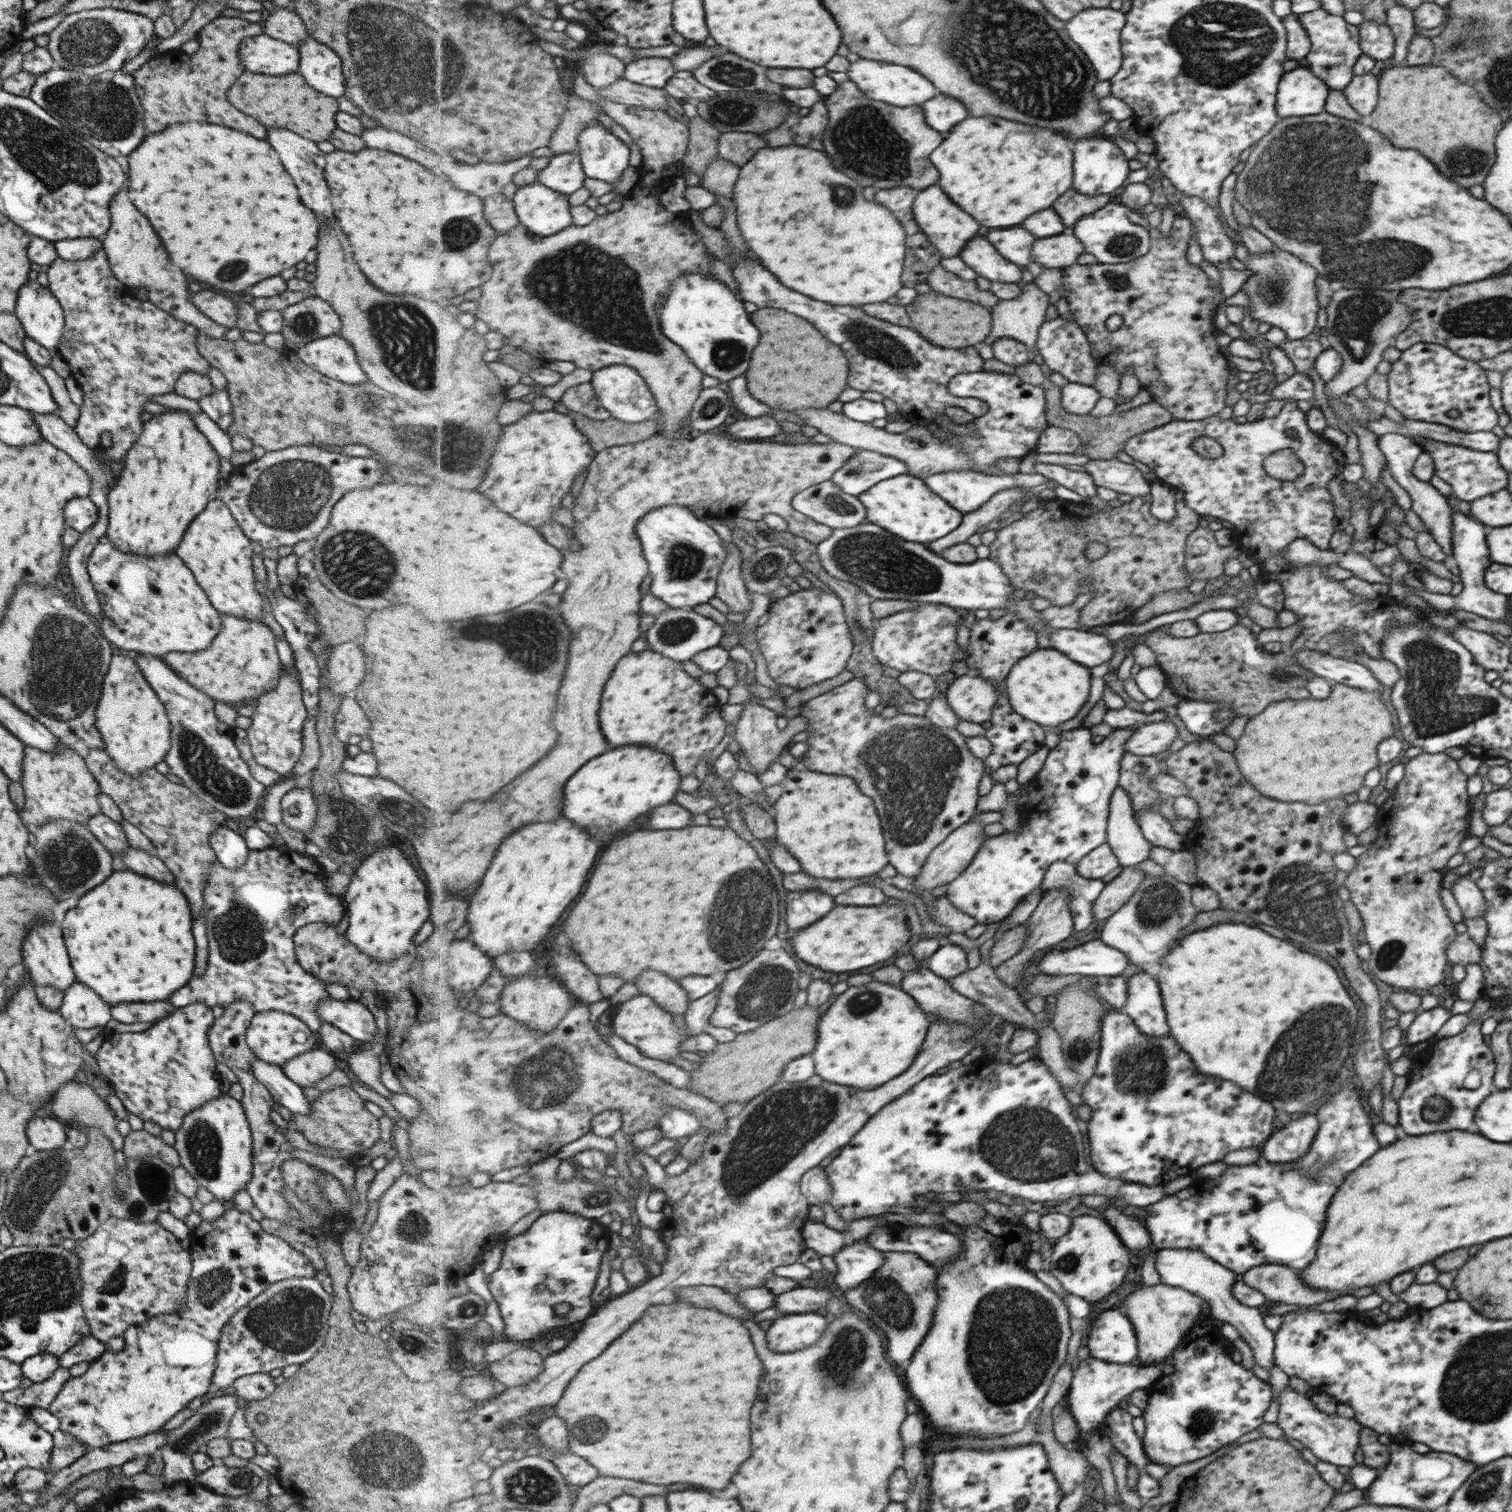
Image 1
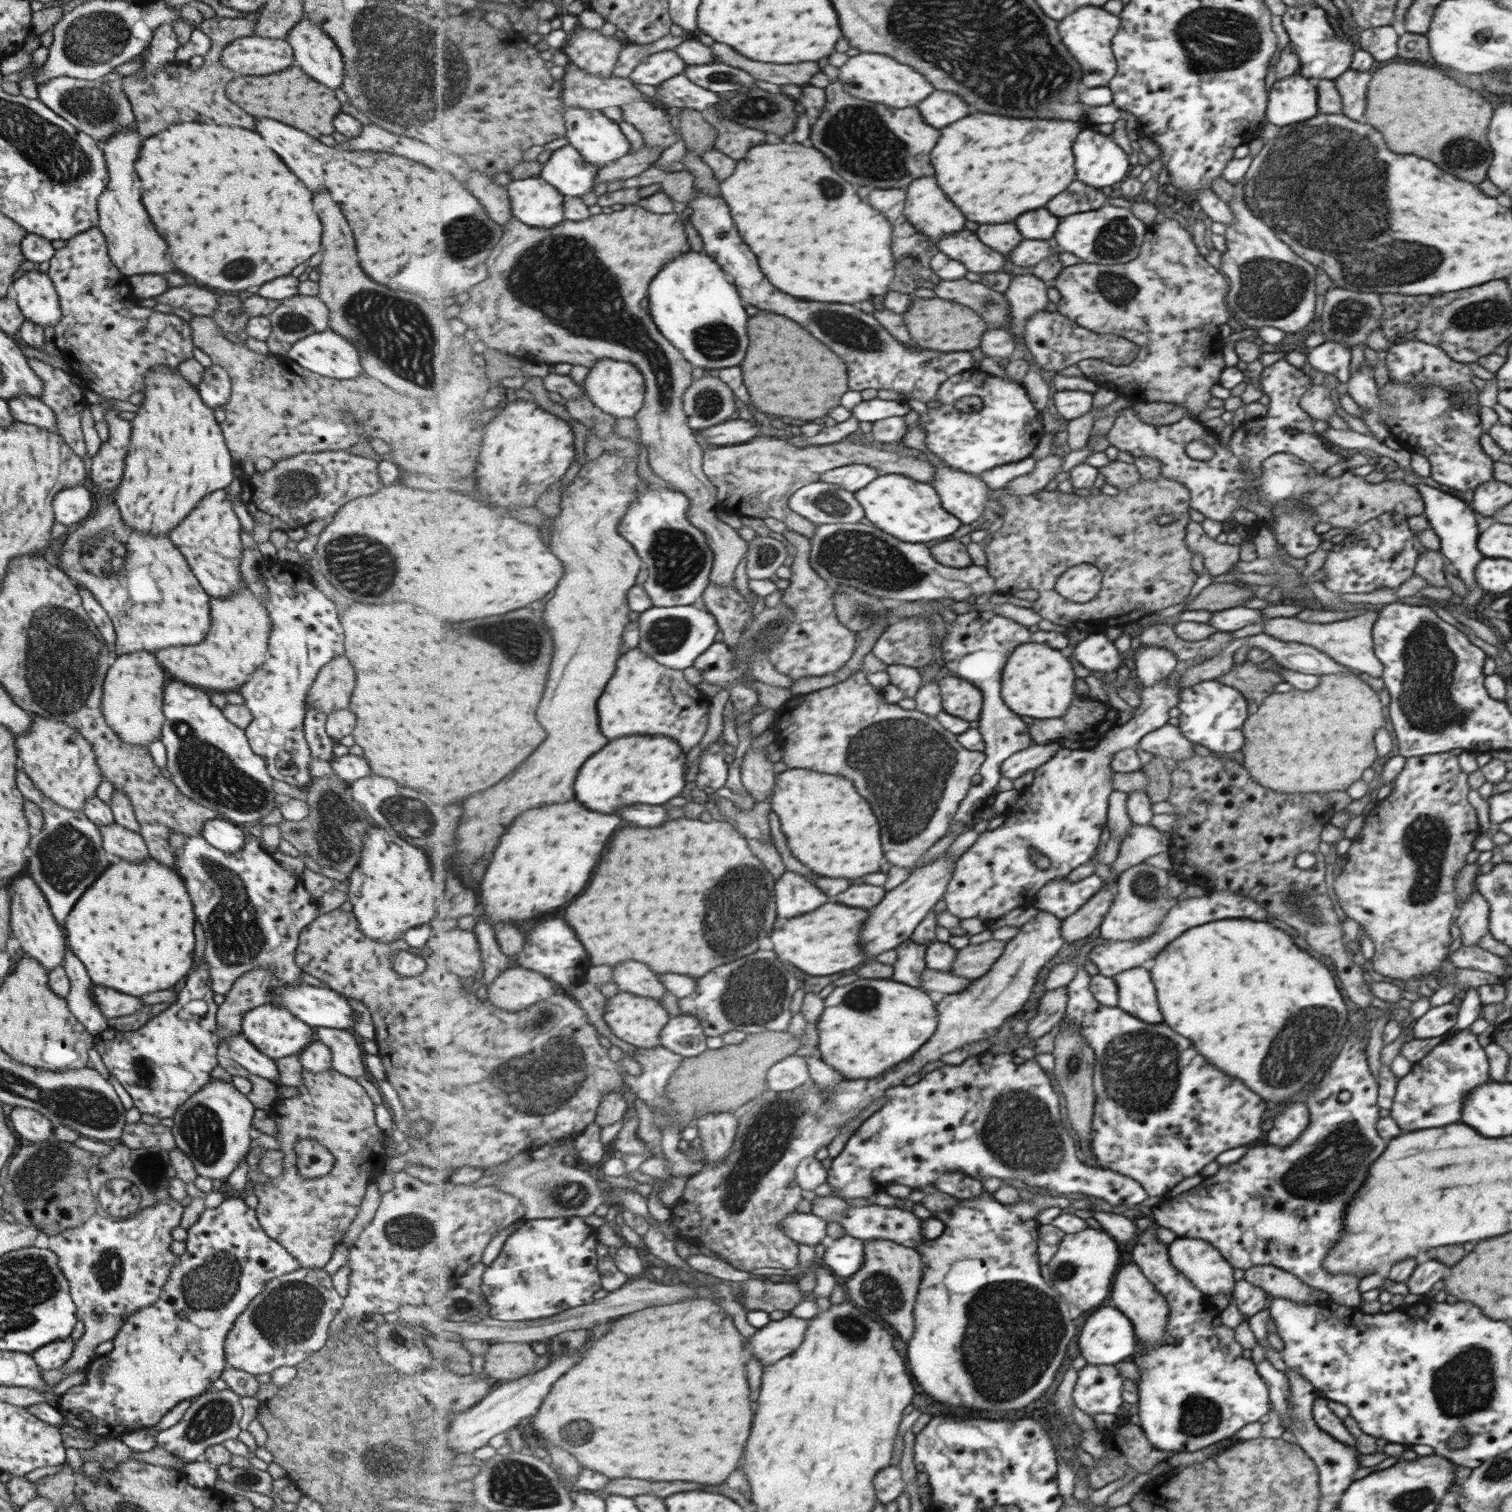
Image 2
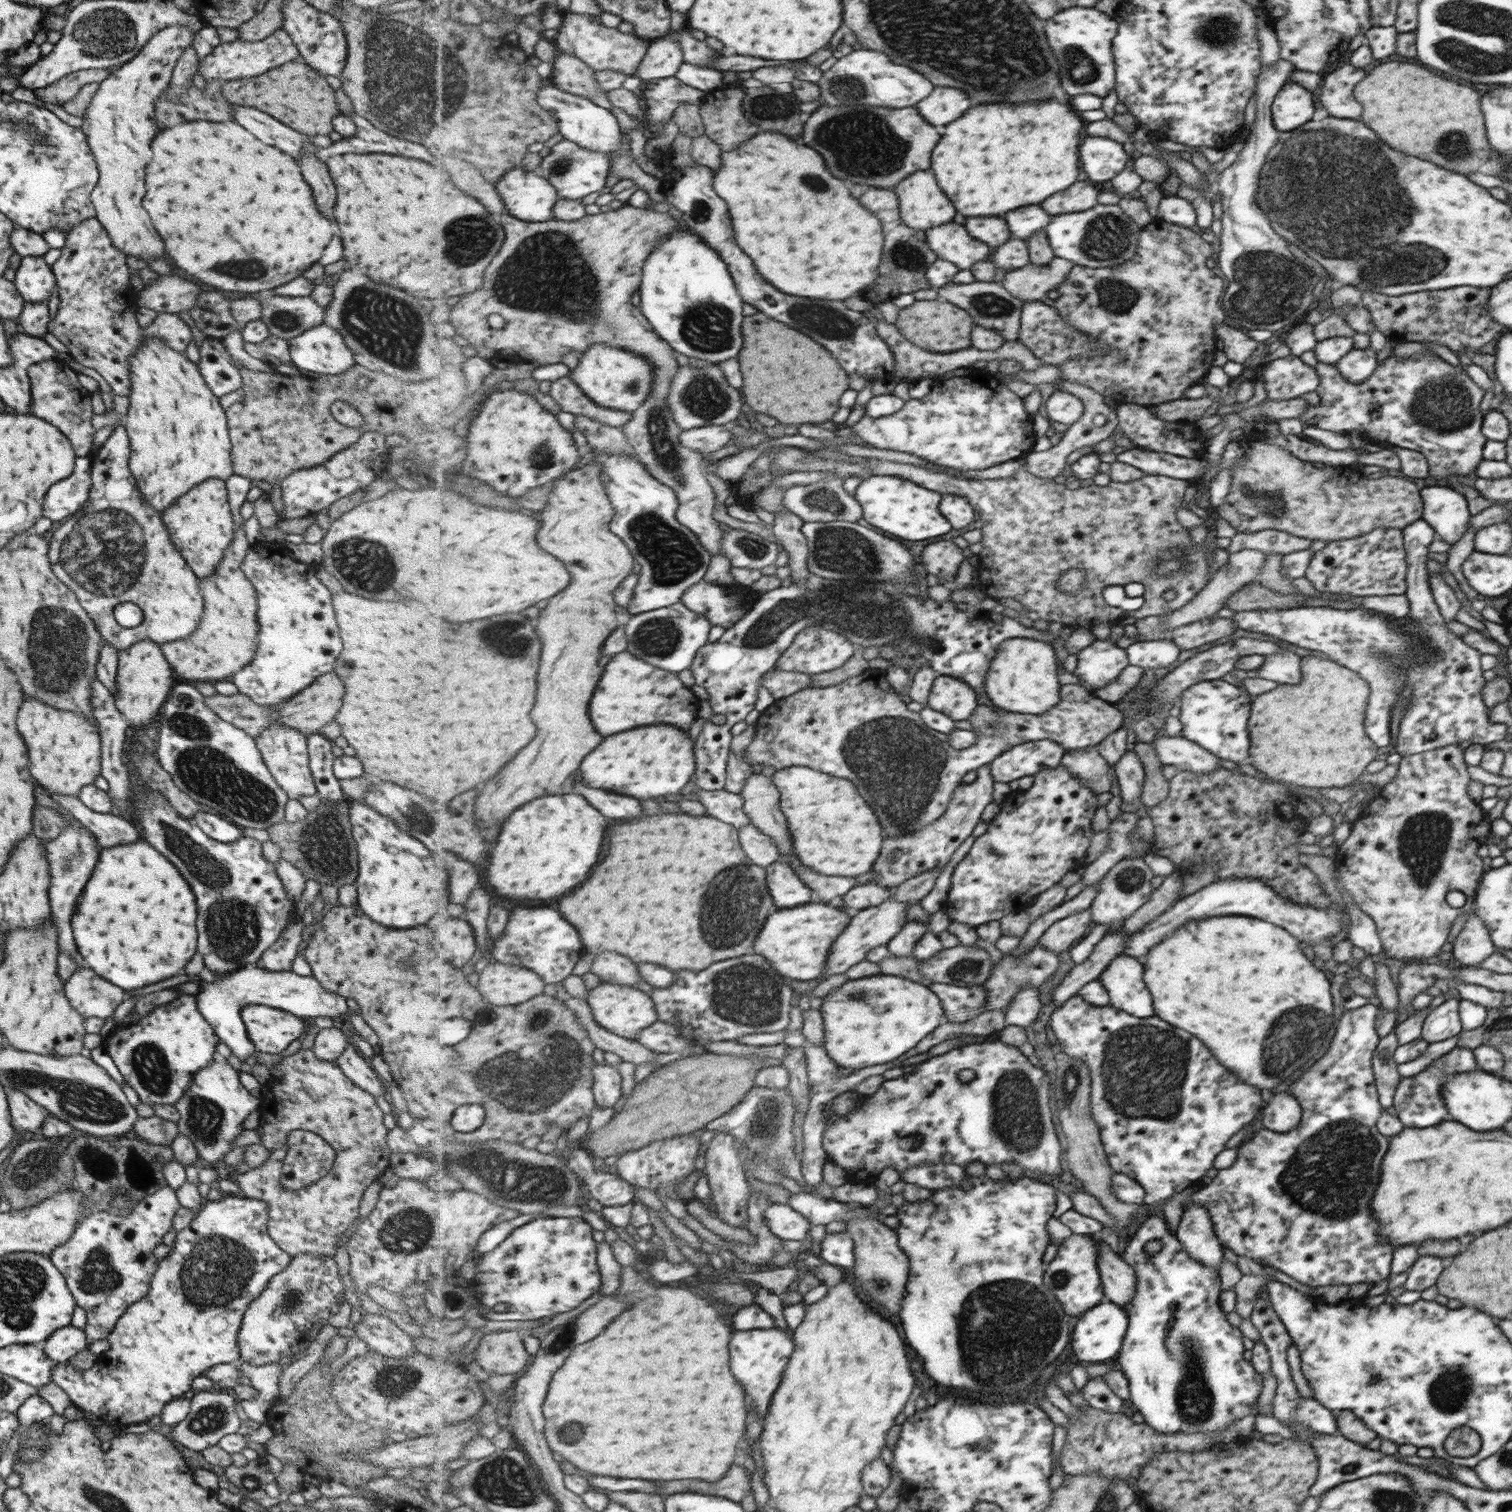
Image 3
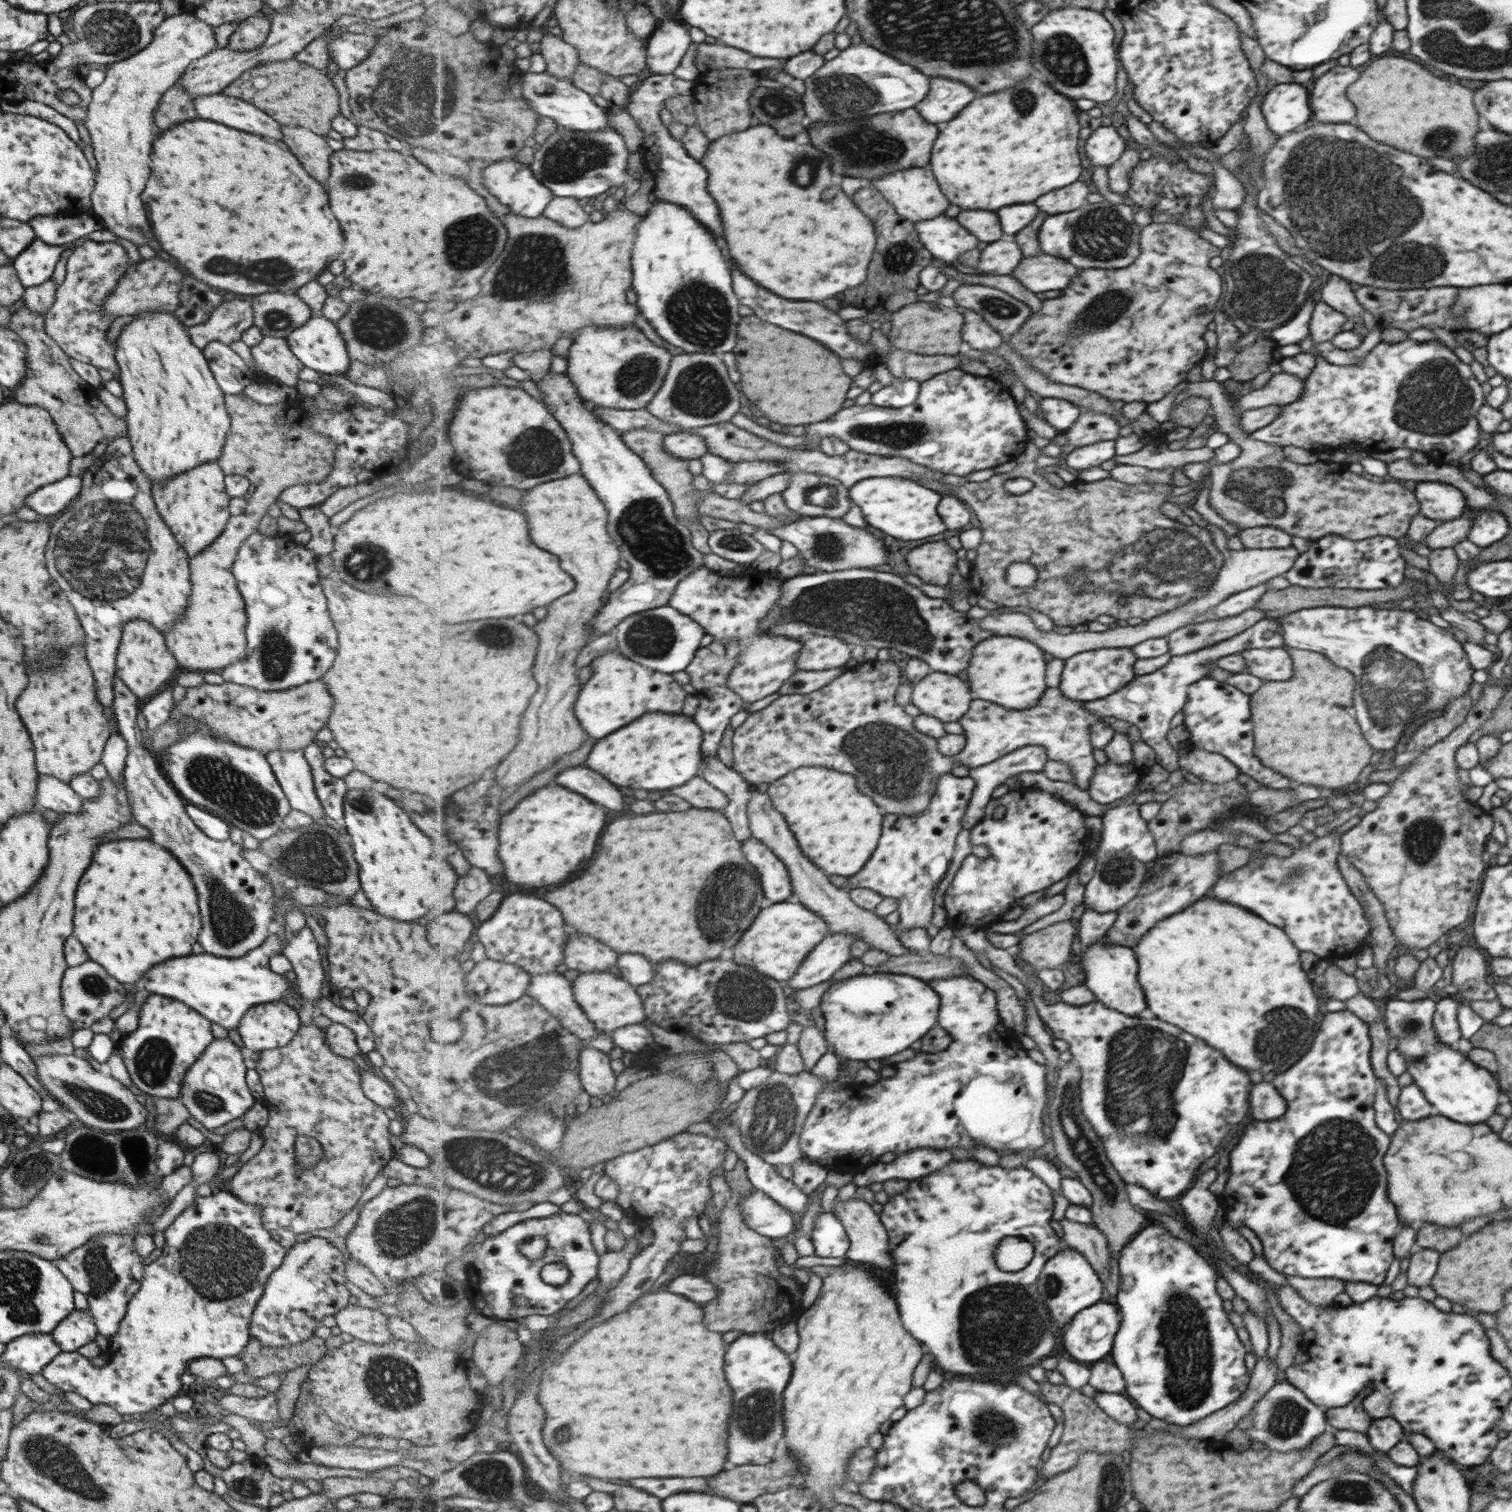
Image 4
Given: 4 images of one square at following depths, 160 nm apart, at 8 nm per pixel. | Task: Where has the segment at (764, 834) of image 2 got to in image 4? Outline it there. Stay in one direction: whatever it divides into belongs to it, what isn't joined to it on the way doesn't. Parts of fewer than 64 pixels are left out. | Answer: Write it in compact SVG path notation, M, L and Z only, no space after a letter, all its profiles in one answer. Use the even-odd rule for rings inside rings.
M699 774L693 780L686 782L679 788L669 790L671 794L680 796L691 802L691 806L698 809L717 809L725 811L730 799L718 788L715 788L705 777Z

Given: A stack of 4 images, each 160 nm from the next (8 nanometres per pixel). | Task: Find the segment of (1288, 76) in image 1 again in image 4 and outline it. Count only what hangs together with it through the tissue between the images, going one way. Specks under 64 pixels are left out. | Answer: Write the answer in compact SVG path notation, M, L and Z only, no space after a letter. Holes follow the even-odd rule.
M1301 83L1272 84L1262 98L1261 111L1267 128L1275 135L1287 135L1311 116L1307 92Z

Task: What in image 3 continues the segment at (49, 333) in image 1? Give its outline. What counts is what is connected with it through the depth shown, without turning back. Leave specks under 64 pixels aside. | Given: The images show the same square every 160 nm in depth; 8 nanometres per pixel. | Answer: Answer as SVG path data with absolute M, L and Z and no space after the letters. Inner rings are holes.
M28 256L20 260L12 284L24 302L45 303L56 282L43 257Z

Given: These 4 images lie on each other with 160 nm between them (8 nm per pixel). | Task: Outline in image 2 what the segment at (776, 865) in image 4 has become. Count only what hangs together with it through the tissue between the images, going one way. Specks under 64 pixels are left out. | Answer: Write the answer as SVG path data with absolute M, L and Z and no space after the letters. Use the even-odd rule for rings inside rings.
M785 871L782 877L775 880L774 893L778 906L778 916L792 919L807 912L817 910L825 902L829 902L827 894L823 894L817 886L805 880L795 872Z

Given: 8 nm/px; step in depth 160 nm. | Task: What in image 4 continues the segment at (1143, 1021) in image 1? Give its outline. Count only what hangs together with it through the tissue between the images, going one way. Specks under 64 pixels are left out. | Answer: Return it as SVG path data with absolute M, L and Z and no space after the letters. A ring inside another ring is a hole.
M1101 938L1091 946L1084 948L1081 954L1081 965L1086 975L1085 984L1096 994L1097 1002L1131 1017L1145 1010L1143 992L1141 992L1138 980L1135 980L1138 964L1131 948L1104 943Z

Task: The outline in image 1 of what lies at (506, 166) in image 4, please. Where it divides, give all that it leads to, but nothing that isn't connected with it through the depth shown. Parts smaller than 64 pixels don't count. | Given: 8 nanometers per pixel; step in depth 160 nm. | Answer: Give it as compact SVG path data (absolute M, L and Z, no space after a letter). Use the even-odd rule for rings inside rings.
M543 183L517 188L513 201L521 225L533 235L551 237L574 225L569 195Z

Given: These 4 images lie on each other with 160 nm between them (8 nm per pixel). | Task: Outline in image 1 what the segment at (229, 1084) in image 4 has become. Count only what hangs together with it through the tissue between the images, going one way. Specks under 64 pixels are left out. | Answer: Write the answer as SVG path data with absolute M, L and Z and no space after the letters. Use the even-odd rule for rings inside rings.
M227 1093L204 1102L183 1115L180 1127L174 1132L172 1147L183 1169L195 1183L211 1193L215 1200L231 1204L233 1196L251 1180L252 1138L240 1101Z

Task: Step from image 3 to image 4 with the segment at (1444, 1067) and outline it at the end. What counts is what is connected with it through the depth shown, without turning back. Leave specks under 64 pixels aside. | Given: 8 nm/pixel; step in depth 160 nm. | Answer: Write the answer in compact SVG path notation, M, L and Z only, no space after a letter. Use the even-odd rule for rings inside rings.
M1413 1083L1400 1089L1395 1106L1399 1120L1423 1120L1436 1114L1436 1110L1423 1098L1423 1093Z

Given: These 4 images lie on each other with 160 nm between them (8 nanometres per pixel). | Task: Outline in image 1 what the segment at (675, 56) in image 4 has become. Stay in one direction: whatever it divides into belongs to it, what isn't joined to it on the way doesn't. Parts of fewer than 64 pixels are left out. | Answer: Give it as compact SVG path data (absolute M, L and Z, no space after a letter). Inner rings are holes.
M643 57L626 65L625 78L651 88L665 88L676 73L669 57Z

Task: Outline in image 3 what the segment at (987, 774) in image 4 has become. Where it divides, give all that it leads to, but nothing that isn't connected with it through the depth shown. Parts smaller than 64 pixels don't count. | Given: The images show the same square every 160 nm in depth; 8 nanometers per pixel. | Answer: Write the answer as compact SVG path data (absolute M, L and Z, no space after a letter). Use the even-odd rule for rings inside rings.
M1052 740L1018 744L991 763L991 774L997 782L1010 783L1025 776L1037 776L1044 769L1059 767L1067 750Z

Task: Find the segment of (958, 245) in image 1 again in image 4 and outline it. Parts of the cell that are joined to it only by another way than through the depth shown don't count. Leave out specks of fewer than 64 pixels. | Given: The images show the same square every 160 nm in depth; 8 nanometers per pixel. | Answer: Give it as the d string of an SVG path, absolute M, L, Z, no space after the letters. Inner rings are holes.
M929 168L899 169L897 172L869 180L868 183L874 185L886 196L886 199L895 206L899 215L915 223L939 218L949 206L947 196L939 188L939 184L937 184L937 180Z

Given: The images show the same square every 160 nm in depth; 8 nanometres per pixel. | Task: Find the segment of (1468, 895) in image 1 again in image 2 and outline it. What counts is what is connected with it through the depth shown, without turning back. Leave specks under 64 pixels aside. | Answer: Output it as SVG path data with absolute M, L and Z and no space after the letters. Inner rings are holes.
M1473 888L1455 922L1460 930L1460 944L1463 946L1476 946L1478 940L1488 932L1487 901Z

